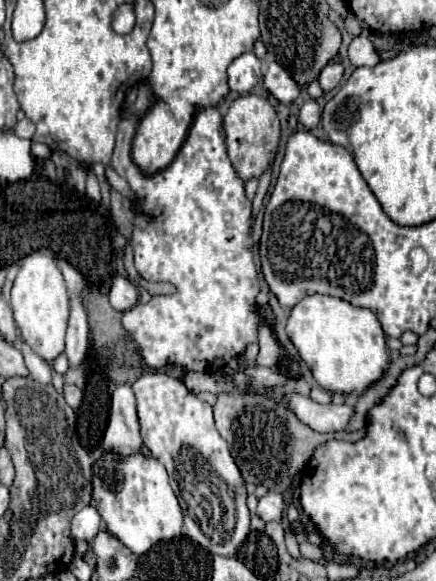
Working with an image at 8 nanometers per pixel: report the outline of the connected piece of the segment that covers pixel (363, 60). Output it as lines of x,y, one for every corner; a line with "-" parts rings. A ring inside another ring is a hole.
358,35
352,39
348,57
350,57
350,63
354,67
364,67
366,63
378,63
380,61
380,57
376,55
374,45
370,43
368,35

